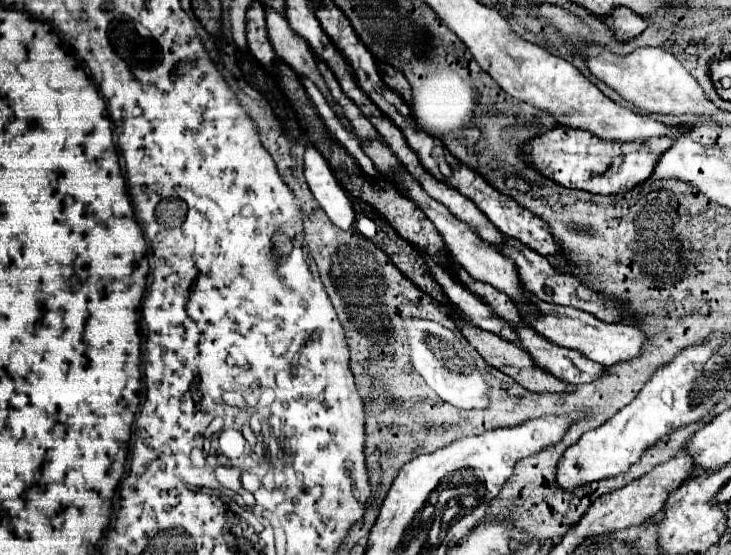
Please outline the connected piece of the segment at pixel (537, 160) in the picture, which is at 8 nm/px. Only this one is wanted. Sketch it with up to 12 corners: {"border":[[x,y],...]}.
{"border":[[558,126],[528,140],[550,180],[626,194],[648,180],[670,138],[606,142]]}

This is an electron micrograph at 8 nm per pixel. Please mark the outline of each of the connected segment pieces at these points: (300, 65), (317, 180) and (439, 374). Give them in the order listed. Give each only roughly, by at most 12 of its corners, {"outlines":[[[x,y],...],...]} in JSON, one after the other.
{"outlines":[[[266,8],[276,56],[324,94],[344,128],[356,136],[342,106],[334,102],[308,44],[286,18]],[[318,150],[304,174],[326,216],[342,230],[356,220],[346,192]],[[404,320],[412,366],[442,400],[488,406],[456,332]]]}

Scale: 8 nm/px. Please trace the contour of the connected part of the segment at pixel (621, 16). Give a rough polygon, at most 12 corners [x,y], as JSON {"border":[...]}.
{"border":[[626,8],[604,20],[618,40],[630,40],[648,26]]}

